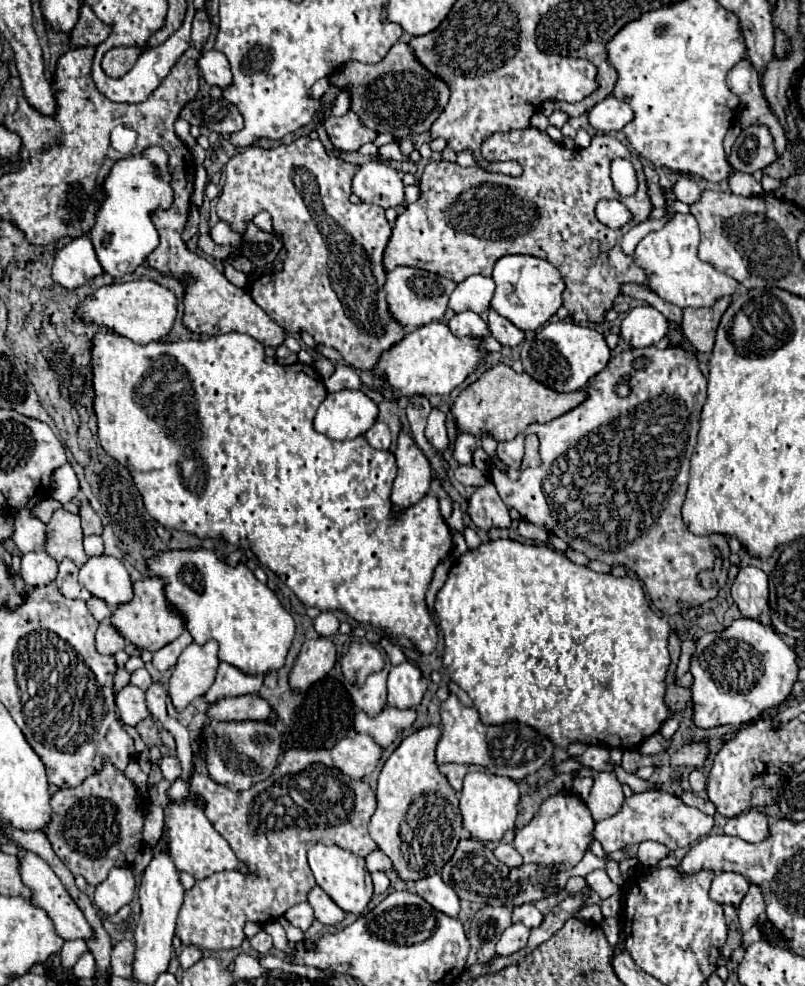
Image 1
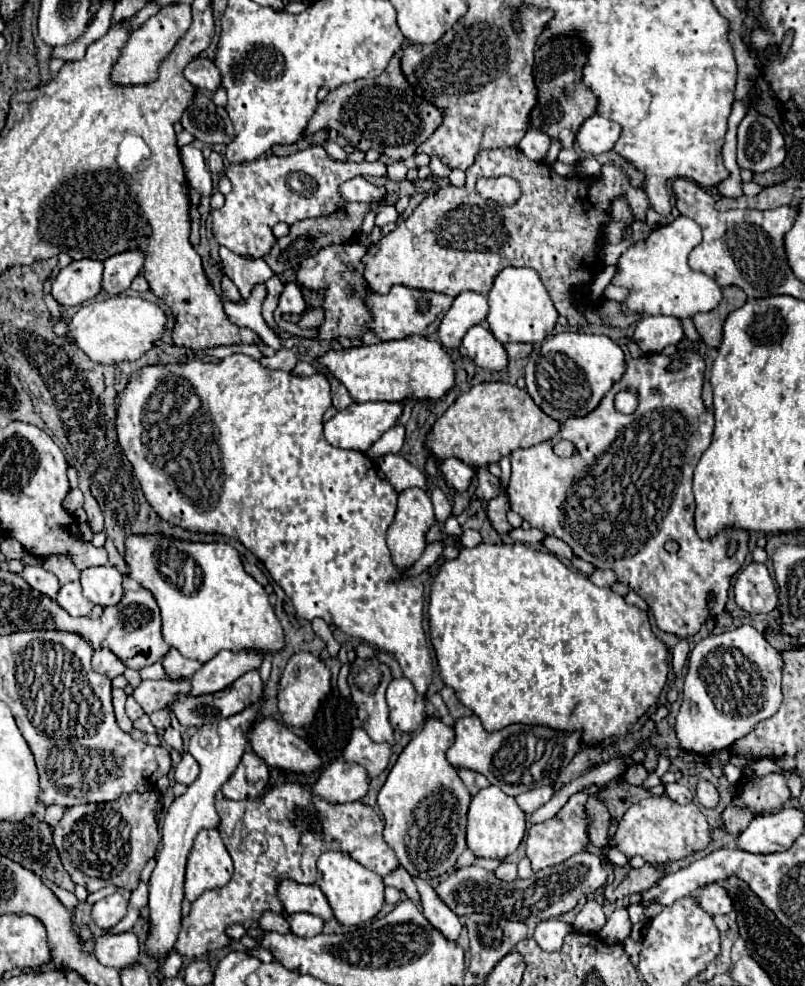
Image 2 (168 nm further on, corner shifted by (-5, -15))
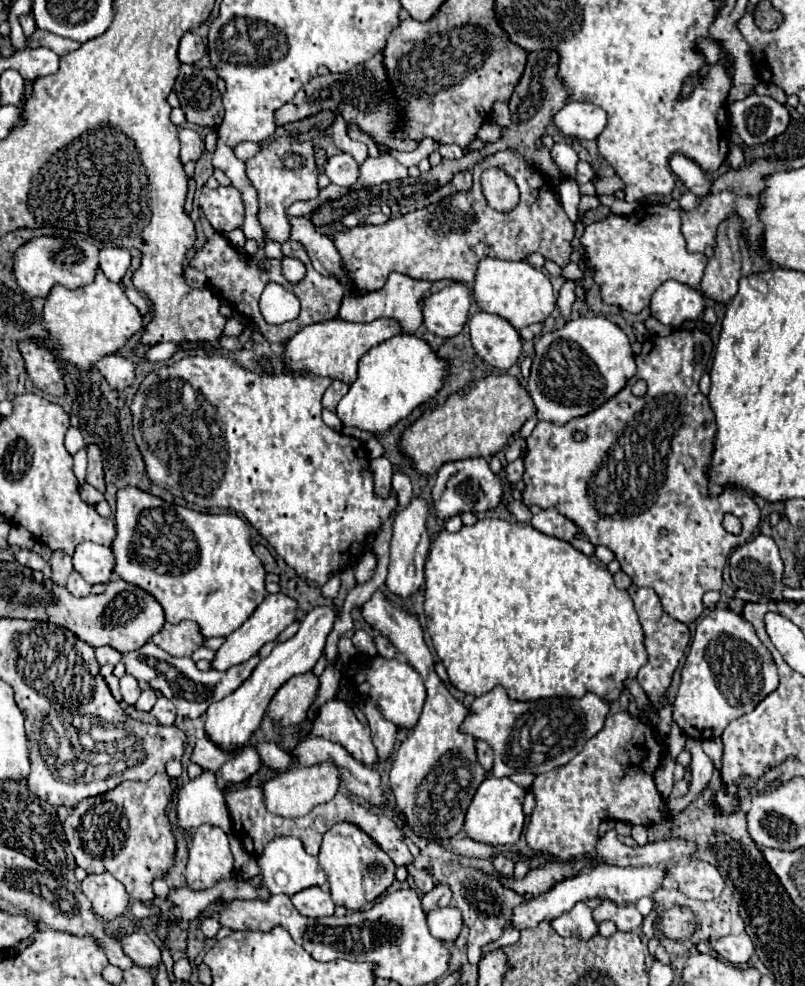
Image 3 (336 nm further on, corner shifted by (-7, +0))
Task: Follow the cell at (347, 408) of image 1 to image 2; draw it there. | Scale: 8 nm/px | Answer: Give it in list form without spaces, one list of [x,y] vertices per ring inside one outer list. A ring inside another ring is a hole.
[[[367,401],[367,403],[353,403],[347,409],[339,411],[331,421],[325,423],[325,439],[333,447],[343,447],[343,449],[355,449],[355,451],[367,451],[387,429],[395,427],[397,419],[403,413],[405,403],[403,401]]]

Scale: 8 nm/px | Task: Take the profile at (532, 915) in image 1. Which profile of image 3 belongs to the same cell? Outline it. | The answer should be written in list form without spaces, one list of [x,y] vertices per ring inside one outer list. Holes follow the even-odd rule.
[[[577,902],[569,912],[563,912],[557,920],[551,920],[551,928],[559,936],[581,936],[591,938],[597,932],[597,924],[591,918],[591,908]]]

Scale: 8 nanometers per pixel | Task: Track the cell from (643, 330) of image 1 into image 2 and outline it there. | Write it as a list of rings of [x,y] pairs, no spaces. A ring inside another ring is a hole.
[[[643,315],[635,329],[635,343],[645,355],[661,353],[667,345],[677,345],[683,339],[681,319],[667,315]]]

